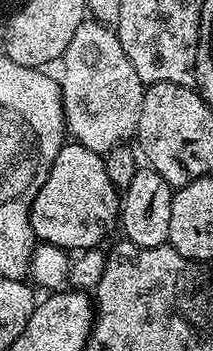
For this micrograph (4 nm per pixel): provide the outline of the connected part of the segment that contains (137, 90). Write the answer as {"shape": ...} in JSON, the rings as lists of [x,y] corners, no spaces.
{"shape":[[[87,18],[75,30],[63,57],[65,69],[59,75],[61,104],[65,107],[68,135],[87,150],[102,154],[118,144],[132,141],[137,134],[139,110],[146,85],[142,84],[131,58],[123,50],[116,31],[108,24]]]}

